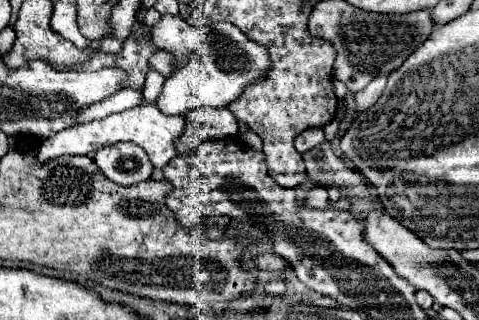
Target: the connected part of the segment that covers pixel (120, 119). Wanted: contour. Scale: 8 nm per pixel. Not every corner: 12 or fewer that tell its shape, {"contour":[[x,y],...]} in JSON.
{"contour":[[154,104],[76,124],[40,142],[38,160],[142,146],[154,168],[174,156],[182,116]]}

